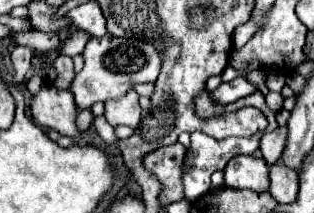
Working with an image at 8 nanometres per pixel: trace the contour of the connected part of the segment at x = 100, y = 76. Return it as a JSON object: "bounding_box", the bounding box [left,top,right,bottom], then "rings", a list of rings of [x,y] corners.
{"bounding_box":[69,35,161,111],"rings":[[[105,35],[103,39],[91,37],[83,51],[83,57],[85,57],[85,67],[75,75],[69,87],[79,111],[93,107],[93,103],[97,101],[121,97],[137,83],[147,83],[147,81],[155,83],[161,67],[161,57],[155,47],[139,39],[127,39],[127,37],[123,39],[115,39],[109,35]]]}

